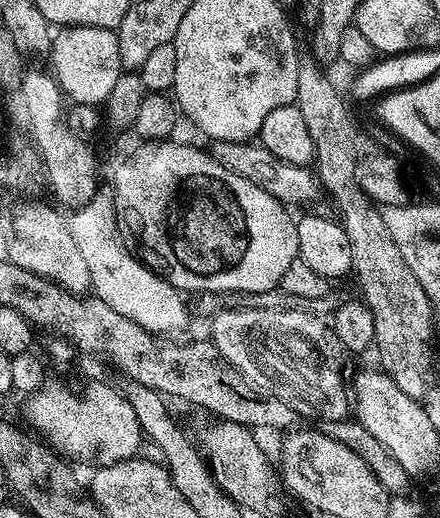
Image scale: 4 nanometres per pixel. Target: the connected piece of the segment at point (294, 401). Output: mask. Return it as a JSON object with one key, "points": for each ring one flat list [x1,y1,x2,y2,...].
{"points":[[224,308,218,315,211,317,212,333,210,339,220,353,227,358,230,363,235,366,244,377,261,392,278,398,282,402,286,402,286,406,290,406,301,418,319,418,322,420,342,420,349,415,350,412,350,392,346,387,346,380,340,377,340,354,342,355,342,347,339,339,333,332,333,329,323,324,316,316,311,316,308,312,300,312,301,310,293,310,291,312,279,312,278,310,258,310,257,308]]}

